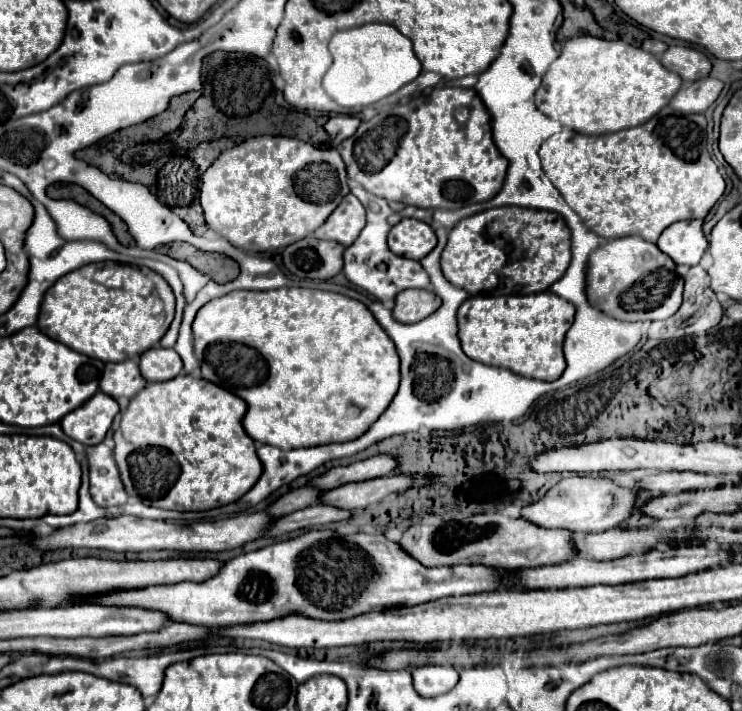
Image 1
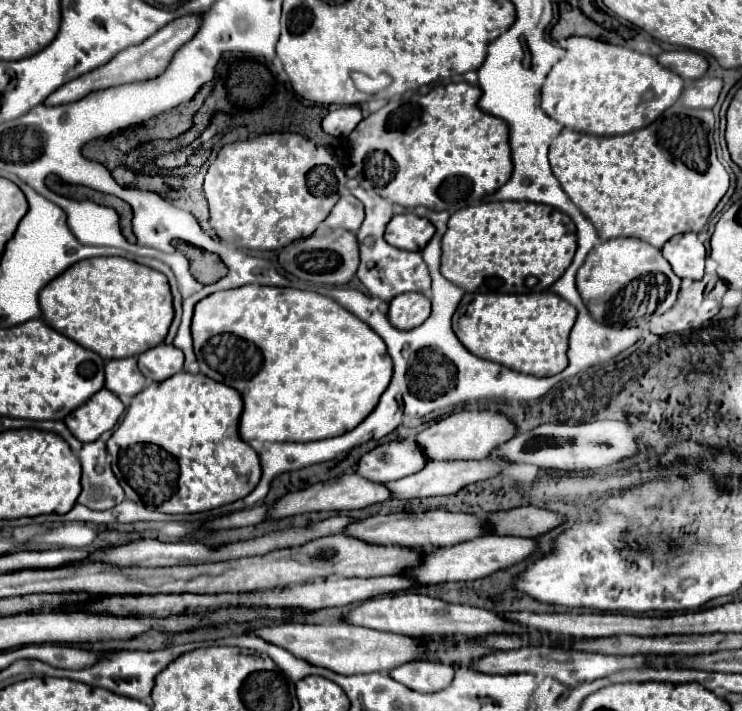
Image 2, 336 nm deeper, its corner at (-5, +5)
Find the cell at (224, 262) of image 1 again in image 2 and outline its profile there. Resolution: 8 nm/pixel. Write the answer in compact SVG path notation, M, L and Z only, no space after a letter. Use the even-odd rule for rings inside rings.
M180 244L178 250L190 260L190 272L202 284L214 284L220 278L224 278L228 272L226 264L212 252L206 252L190 244Z

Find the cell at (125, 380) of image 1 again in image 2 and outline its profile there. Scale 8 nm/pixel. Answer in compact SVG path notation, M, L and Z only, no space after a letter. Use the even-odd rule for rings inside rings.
M136 358L108 360L106 362L106 388L118 394L127 410L131 399L144 388L144 376L140 374L136 366Z

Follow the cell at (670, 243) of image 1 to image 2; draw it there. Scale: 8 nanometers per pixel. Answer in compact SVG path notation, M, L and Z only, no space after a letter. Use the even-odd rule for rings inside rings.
M676 234L672 236L664 248L662 248L664 258L670 262L672 270L680 278L692 278L700 280L704 276L704 258L706 258L706 248L700 242L698 234Z

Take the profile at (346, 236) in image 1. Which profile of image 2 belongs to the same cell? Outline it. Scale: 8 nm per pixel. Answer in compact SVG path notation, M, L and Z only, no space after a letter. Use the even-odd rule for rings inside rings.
M344 194L336 206L332 208L330 216L324 220L328 228L344 228L350 232L358 232L364 220L364 206L352 194Z

